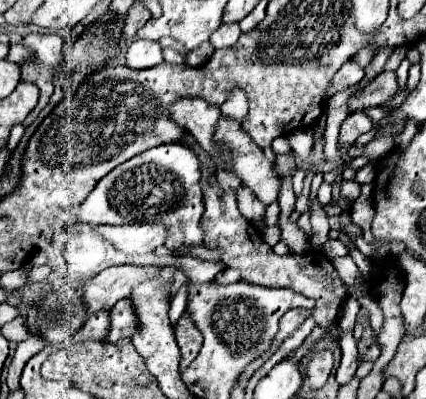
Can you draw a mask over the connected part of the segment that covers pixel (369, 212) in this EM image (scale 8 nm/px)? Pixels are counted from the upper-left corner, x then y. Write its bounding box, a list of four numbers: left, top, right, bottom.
[350,184,375,242]

